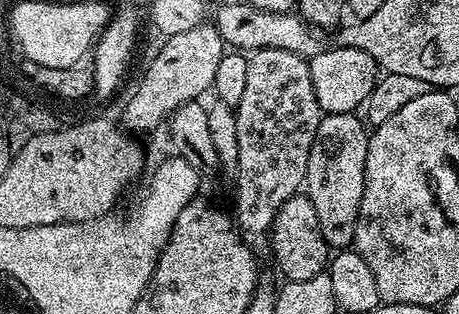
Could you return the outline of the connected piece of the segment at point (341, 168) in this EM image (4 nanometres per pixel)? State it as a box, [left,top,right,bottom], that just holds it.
[305,113,368,249]

